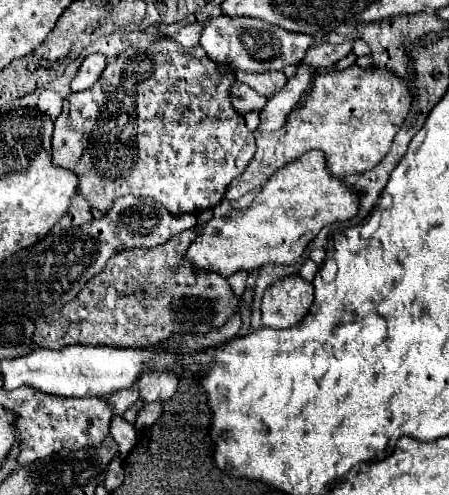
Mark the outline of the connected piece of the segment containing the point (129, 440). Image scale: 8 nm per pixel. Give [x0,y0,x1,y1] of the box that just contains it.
[111,416,137,456]

